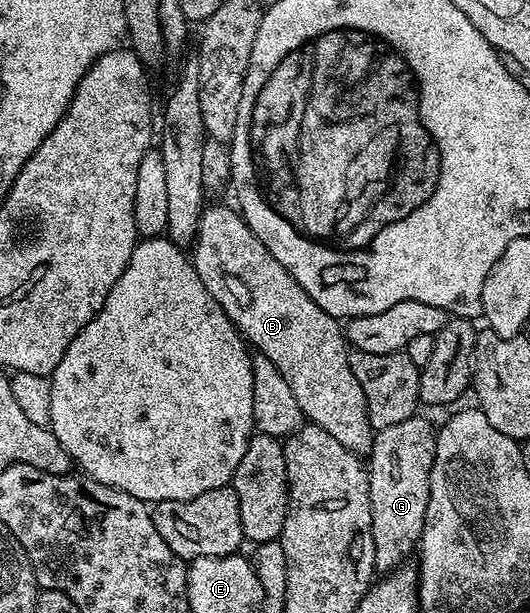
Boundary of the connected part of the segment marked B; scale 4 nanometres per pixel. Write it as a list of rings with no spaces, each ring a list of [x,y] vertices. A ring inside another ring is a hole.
[[[211,203],[203,207],[202,217],[198,223],[198,237],[194,239],[192,245],[192,259],[196,274],[200,274],[200,282],[216,298],[216,302],[224,310],[224,314],[238,329],[243,340],[255,353],[268,358],[284,374],[284,382],[292,389],[292,395],[296,402],[300,402],[300,410],[303,417],[309,423],[320,426],[340,446],[344,446],[350,452],[357,454],[359,458],[369,457],[372,446],[374,445],[375,428],[370,424],[368,418],[368,406],[364,402],[364,390],[360,390],[360,382],[356,382],[356,374],[352,374],[350,365],[350,352],[344,335],[344,328],[335,317],[329,316],[272,258],[272,254],[252,234],[252,230],[247,226],[245,220],[233,207],[225,208],[222,204]]]

